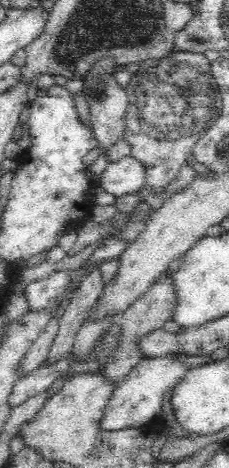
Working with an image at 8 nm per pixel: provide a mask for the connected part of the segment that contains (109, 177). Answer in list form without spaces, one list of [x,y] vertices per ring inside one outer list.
[[[132,156],[111,162],[101,174],[100,186],[108,194],[119,197],[139,192],[146,180],[144,165]]]

